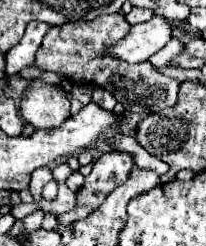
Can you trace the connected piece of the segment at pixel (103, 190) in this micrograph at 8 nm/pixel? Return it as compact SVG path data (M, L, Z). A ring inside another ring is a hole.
M106 152L96 162L92 172L86 176L84 186L78 190L78 208L76 212L68 212L58 216L58 222L62 226L68 226L70 222L76 222L80 218L86 218L92 214L122 182L126 182L128 172L134 166L134 158L126 156L124 152Z

